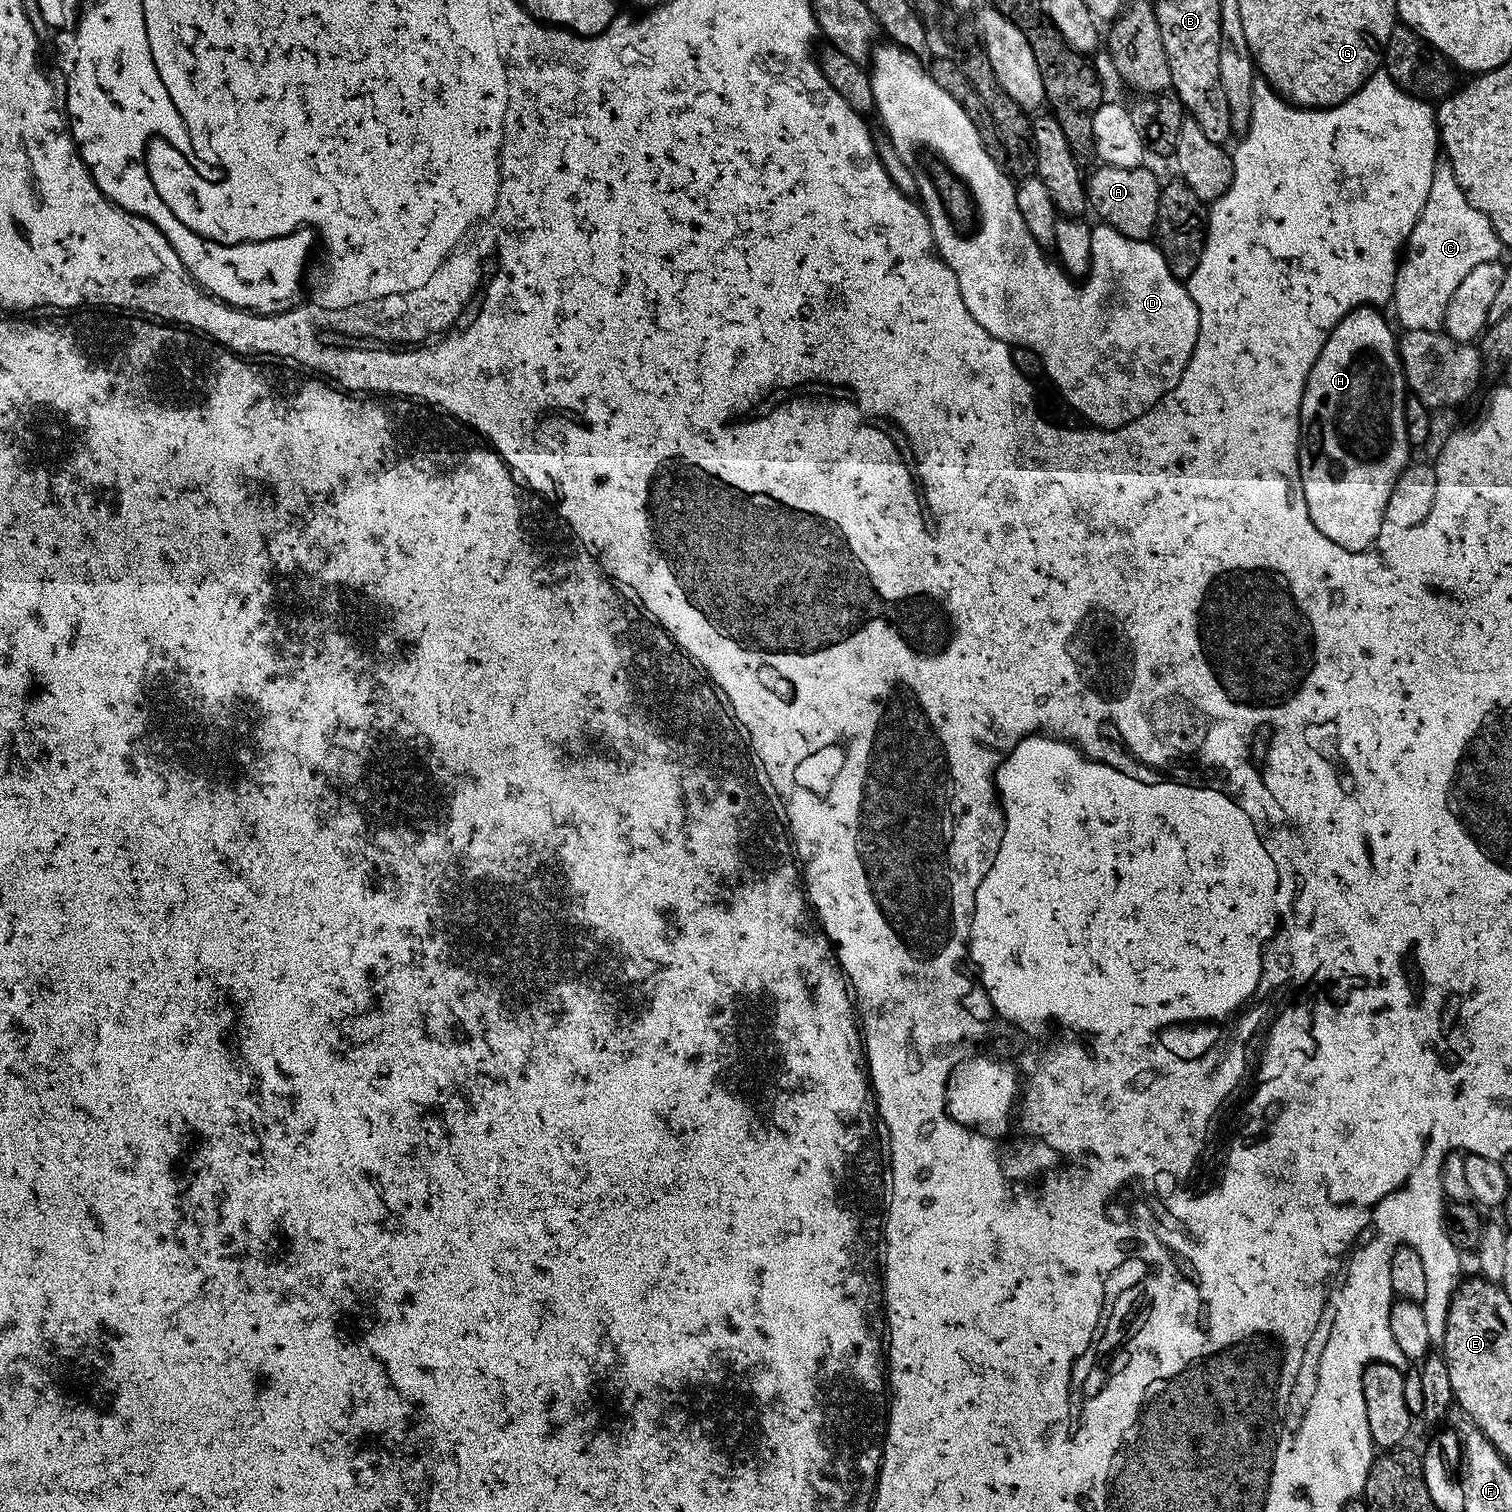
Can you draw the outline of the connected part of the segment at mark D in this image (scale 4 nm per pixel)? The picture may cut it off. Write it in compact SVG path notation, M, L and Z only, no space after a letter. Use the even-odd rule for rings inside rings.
M877 43L870 57L874 112L876 116L880 115L888 131L885 132L887 139L892 141L899 156L911 158L915 152L928 147L934 155L945 160L941 161L960 177L964 187L972 194L980 225L976 232L963 236L960 233L963 231L948 216L935 187L921 187L918 192L928 216L934 251L946 262L946 266L950 266L950 270L954 270L966 310L970 310L974 322L978 322L994 338L1003 340L1009 346L1028 347L1038 354L1044 363L1047 379L1056 383L1057 390L1068 399L1069 406L1081 412L1089 425L1111 430L1134 422L1179 382L1190 362L1190 354L1194 354L1200 329L1194 298L1190 298L1187 287L1170 270L1155 243L1126 238L1126 234L1103 222L1092 228L1092 264L1088 267L1084 289L1080 292L1076 285L1079 283L1063 271L1055 259L1048 260L1044 253L1047 251L1034 238L1034 234L1030 234L1018 210L1013 177L996 164L990 154L986 154L986 146L982 146L982 138L974 122L970 122L970 114L966 114L966 110L962 110L962 106L954 102L954 98L950 98L938 82L934 82L931 71L924 63L921 57L899 48L897 44ZM1080 380L1088 391L1088 400L1080 400Z

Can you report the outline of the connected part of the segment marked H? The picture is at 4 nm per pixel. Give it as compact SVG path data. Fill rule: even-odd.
M1372 306L1355 308L1326 338L1326 346L1322 346L1322 354L1314 362L1314 366L1308 375L1308 381L1302 394L1302 406L1300 407L1300 477L1302 478L1302 490L1306 494L1306 510L1310 510L1310 518L1330 542L1342 546L1342 550L1351 552L1367 552L1373 547L1378 534L1386 526L1384 515L1386 514L1386 502L1390 502L1390 490L1394 490L1394 482L1402 474L1402 470L1408 467L1410 457L1410 445L1406 438L1406 414L1404 413L1404 398L1406 395L1406 381L1404 379L1404 367L1400 365L1400 353L1398 351L1397 333L1392 333L1390 325L1384 321L1383 311Z

